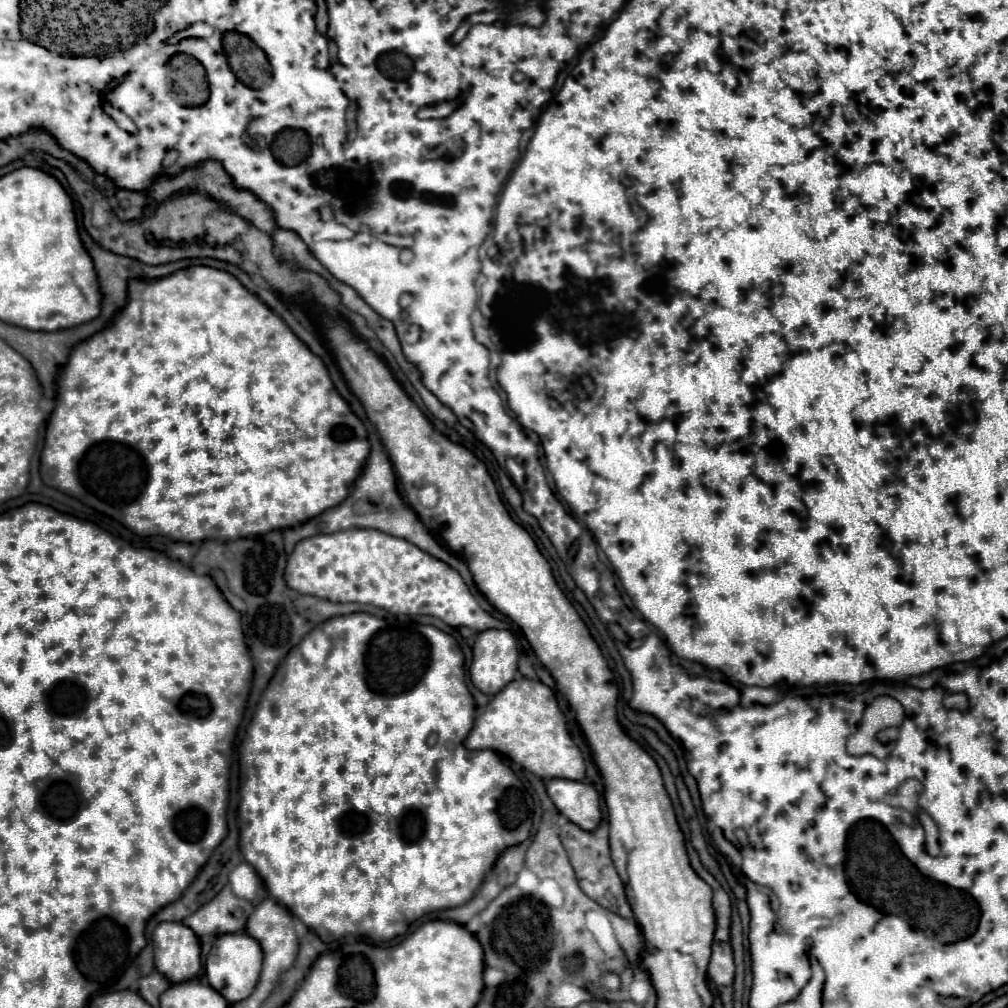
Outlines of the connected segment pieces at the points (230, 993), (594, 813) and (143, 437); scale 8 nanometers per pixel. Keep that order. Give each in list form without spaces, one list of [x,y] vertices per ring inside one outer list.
[[[246,933],[220,935],[216,939],[216,945],[206,957],[206,977],[210,987],[222,991],[222,995],[226,995],[226,1001],[234,1005],[252,995],[260,977],[260,965],[262,965],[262,949],[256,939],[252,939]]]
[[[550,779],[546,783],[548,797],[556,809],[572,823],[584,831],[592,831],[600,821],[600,803],[598,793],[590,783],[568,781],[568,779]]]
[[[194,265],[162,279],[130,279],[128,301],[122,311],[106,329],[74,347],[66,367],[60,371],[58,403],[48,419],[40,475],[48,487],[60,489],[80,499],[84,505],[114,517],[136,535],[164,535],[184,543],[206,539],[228,541],[246,535],[264,535],[272,529],[288,529],[340,505],[348,497],[350,485],[358,477],[368,453],[370,443],[366,429],[358,425],[358,419],[350,415],[350,409],[346,409],[346,401],[334,389],[320,357],[310,353],[288,325],[256,295],[242,287],[234,275],[214,267]]]

